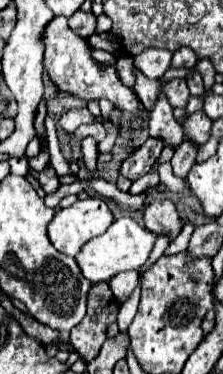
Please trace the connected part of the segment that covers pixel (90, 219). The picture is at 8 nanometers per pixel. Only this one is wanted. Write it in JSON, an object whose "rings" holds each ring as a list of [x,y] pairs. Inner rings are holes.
{"rings":[[[85,198],[55,212],[47,226],[47,236],[59,252],[75,256],[85,242],[105,234],[111,222],[113,214],[103,198]]]}

